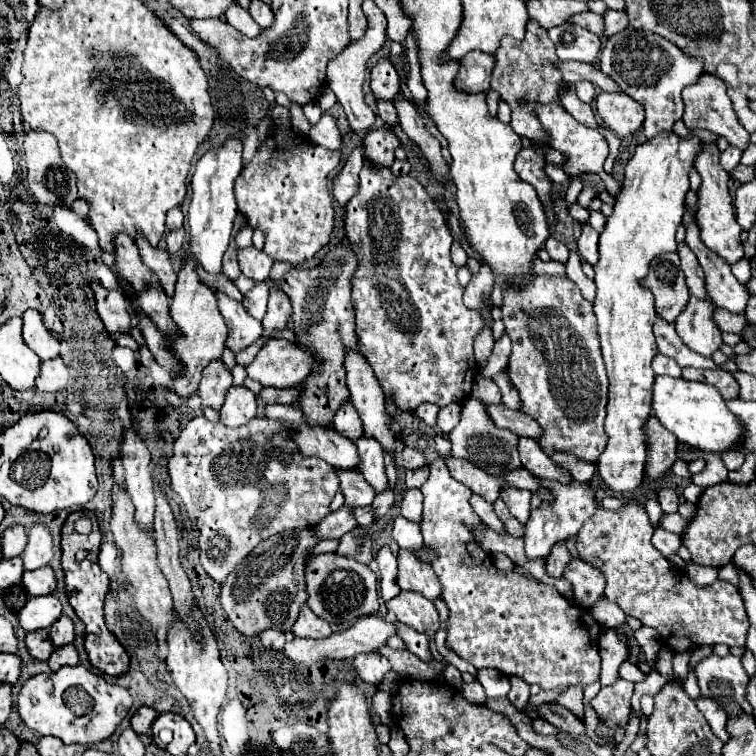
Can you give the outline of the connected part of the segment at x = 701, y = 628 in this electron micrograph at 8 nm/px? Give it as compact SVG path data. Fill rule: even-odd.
M631 499L621 505L621 509L611 511L599 507L593 517L585 521L581 531L577 533L577 553L581 559L585 559L589 565L603 571L607 579L605 595L609 601L617 603L625 615L637 617L643 625L657 629L657 633L663 637L663 643L673 649L675 653L693 651L701 645L727 645L727 647L743 647L745 633L749 629L747 613L743 607L743 599L737 591L737 587L725 579L715 579L711 585L701 587L695 585L685 571L679 571L671 561L667 561L651 543L653 527L649 521L649 515L645 511L645 505L641 505L637 499Z

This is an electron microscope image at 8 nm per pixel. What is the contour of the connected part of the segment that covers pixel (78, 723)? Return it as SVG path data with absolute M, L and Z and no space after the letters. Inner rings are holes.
M65 665L55 673L33 675L19 691L17 709L19 709L23 723L41 735L55 735L67 745L71 745L71 743L93 745L93 743L99 743L113 735L113 731L119 727L119 723L127 715L131 703L133 703L133 699L125 687L107 683L101 675L93 673L85 665L73 665L73 667ZM69 687L81 687L83 691L89 693L89 697L93 699L93 707L89 709L89 713L77 715L65 705L63 695Z

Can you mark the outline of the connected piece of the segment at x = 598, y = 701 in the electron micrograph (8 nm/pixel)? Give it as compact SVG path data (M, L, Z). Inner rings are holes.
M617 679L611 687L603 687L599 695L591 701L597 717L611 729L627 725L627 717L631 712L631 698L634 693L634 683Z

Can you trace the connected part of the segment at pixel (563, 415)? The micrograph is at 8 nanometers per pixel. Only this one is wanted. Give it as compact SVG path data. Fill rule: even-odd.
M533 275L529 287L505 287L503 289L503 323L507 335L513 341L513 351L507 363L509 377L517 387L523 403L523 411L531 415L541 427L543 437L539 445L545 453L569 451L579 459L591 463L597 461L605 449L605 403L607 403L607 373L597 339L597 319L593 315L593 305L585 301L579 287L565 275Z

